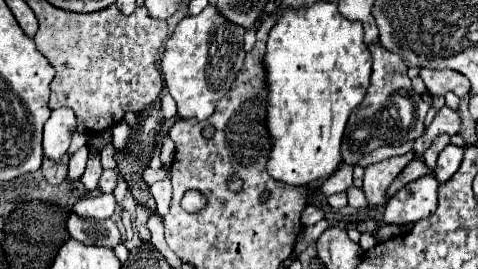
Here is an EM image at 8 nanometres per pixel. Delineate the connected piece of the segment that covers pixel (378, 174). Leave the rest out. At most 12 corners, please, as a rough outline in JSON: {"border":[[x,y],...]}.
{"border":[[390,157],[364,169],[362,191],[370,207],[386,203],[386,191],[414,159]]}

